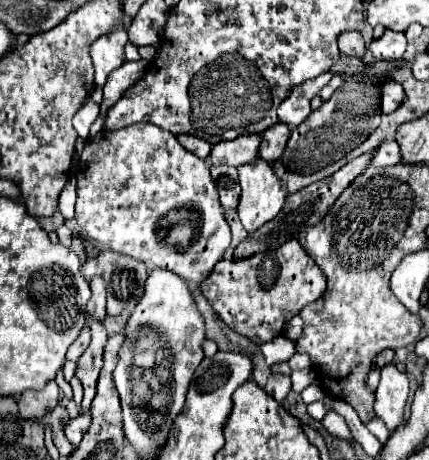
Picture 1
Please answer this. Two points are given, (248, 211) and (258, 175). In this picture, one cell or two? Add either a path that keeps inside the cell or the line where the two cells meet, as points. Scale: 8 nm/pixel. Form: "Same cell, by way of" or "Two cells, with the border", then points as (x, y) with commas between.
Same cell, by way of (255, 194)

